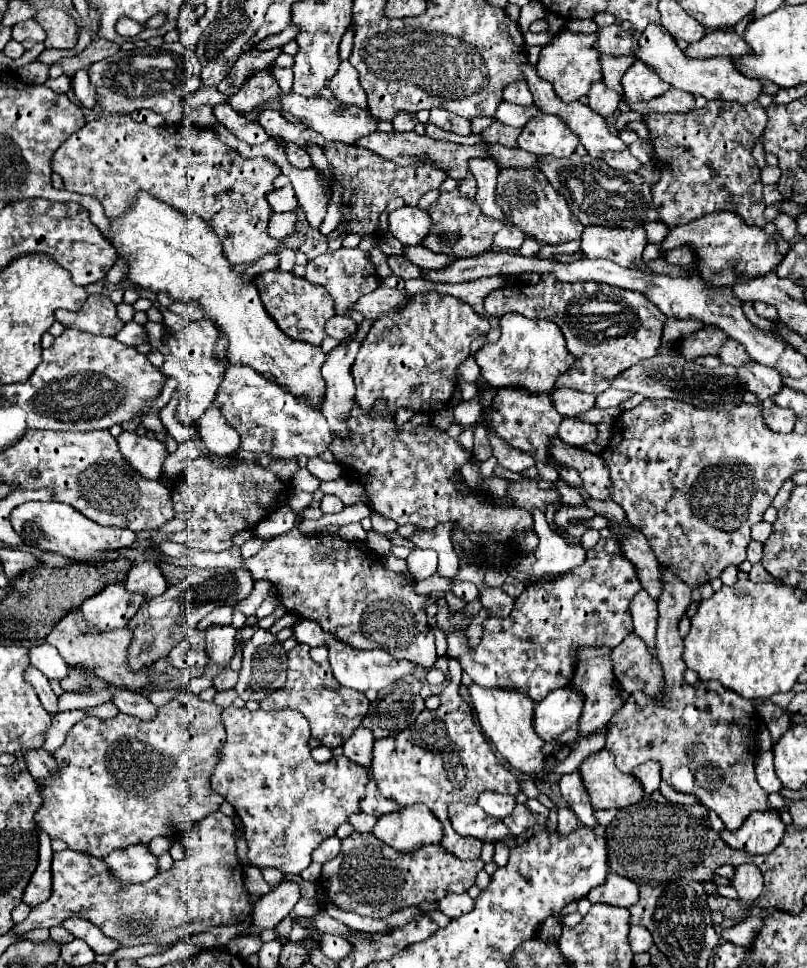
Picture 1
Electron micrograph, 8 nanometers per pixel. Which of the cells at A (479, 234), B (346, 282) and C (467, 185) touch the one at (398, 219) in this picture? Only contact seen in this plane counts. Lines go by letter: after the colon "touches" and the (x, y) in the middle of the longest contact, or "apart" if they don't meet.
A: touches (429, 227)
B: apart
C: apart

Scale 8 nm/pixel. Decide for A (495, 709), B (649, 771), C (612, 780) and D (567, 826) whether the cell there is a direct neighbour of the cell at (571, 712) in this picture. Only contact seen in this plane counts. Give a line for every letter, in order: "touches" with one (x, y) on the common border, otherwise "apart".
A: touches (533, 727)
B: apart
C: apart
D: apart

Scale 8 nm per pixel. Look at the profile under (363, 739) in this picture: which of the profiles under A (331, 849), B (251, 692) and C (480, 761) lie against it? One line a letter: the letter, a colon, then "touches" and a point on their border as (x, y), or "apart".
A: apart
B: apart
C: touches (371, 754)

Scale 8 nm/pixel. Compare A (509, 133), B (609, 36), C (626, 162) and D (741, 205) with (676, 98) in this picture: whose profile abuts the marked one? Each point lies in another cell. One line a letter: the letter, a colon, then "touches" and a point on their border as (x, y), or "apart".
A: apart
B: apart
C: apart
D: touches (669, 113)

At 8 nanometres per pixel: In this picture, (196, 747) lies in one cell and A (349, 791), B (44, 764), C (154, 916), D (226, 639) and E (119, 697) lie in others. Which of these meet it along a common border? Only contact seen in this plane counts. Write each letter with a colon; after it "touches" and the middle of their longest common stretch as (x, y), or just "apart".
A: touches (219, 759)
B: touches (53, 771)
C: touches (84, 852)
D: apart
E: touches (139, 717)

